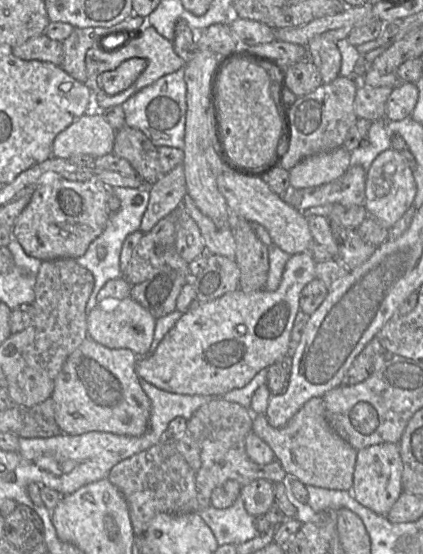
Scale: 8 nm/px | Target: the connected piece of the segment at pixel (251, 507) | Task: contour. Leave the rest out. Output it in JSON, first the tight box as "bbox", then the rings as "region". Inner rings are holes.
{"bbox":[240,479,275,516],"region":[[[257,479],[241,487],[240,497],[251,516],[263,515],[271,508],[275,500],[274,483]]]}

